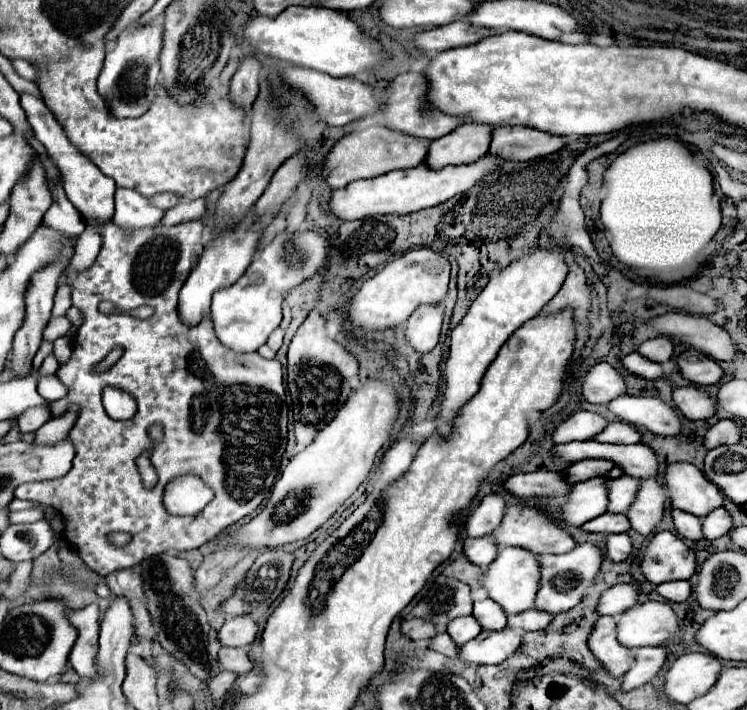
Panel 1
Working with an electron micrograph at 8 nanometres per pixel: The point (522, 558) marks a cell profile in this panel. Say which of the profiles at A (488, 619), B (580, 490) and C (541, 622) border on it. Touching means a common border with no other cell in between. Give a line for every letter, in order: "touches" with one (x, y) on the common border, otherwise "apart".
A: touches (499, 605)
B: apart
C: touches (521, 611)

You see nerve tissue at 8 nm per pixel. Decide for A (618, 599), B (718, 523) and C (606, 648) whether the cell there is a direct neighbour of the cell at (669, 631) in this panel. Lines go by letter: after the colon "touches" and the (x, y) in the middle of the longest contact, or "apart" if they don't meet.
A: touches (627, 609)
B: apart
C: touches (618, 638)

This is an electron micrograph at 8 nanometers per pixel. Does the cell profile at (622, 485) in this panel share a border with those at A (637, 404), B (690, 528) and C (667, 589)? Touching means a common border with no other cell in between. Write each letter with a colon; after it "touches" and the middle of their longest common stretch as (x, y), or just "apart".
A: apart
B: apart
C: apart

